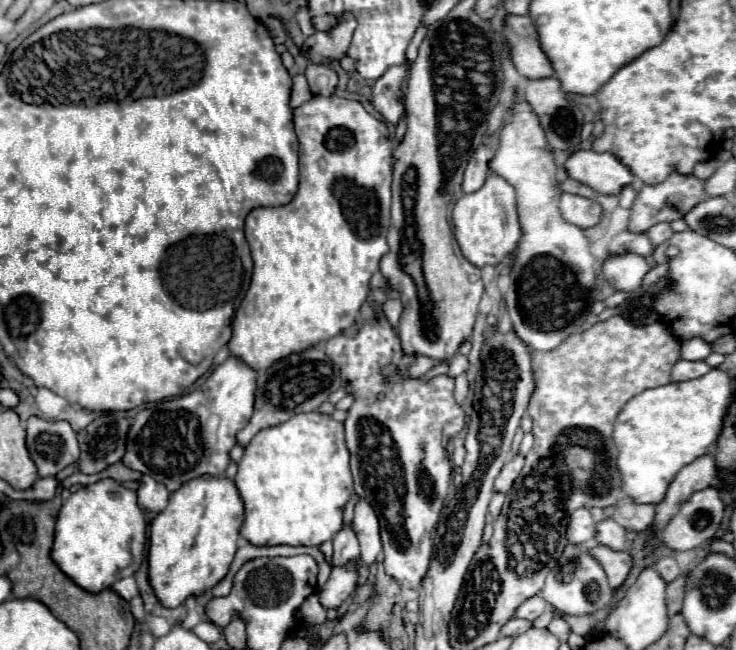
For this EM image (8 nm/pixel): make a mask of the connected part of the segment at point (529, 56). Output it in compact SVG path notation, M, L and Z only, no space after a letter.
M505 15L503 39L511 49L511 61L515 69L527 79L551 77L553 67L539 47L537 31L527 15Z

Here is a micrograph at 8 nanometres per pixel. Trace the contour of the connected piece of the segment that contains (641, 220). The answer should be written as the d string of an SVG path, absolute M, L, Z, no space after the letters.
M671 173L661 185L643 185L631 207L629 231L645 233L655 223L661 223L661 221L671 223L675 219L681 219L681 217L685 217L685 213L689 213L689 209L693 209L703 199L705 199L705 181L697 179L695 175Z

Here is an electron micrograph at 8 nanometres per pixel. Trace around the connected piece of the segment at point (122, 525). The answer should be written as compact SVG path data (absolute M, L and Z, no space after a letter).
M103 479L93 485L87 485L73 493L61 507L61 513L57 515L55 525L55 541L51 549L51 559L55 565L81 589L89 593L99 593L109 589L115 581L123 577L131 577L141 561L143 561L143 549L145 549L145 517L143 511L137 505L135 491L125 489L121 483L113 479Z

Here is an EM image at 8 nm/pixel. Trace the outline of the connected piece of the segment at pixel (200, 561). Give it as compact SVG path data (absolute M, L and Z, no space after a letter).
M197 477L173 491L169 505L153 519L149 535L149 583L155 597L165 607L179 607L187 597L197 597L211 591L229 571L229 565L237 551L239 527L243 525L243 501L233 481L223 477Z

